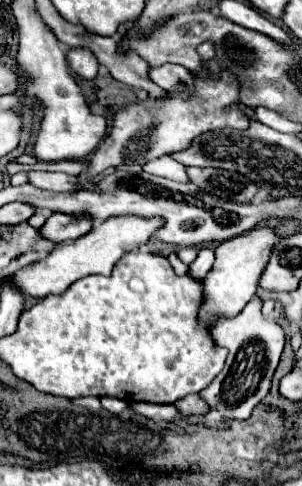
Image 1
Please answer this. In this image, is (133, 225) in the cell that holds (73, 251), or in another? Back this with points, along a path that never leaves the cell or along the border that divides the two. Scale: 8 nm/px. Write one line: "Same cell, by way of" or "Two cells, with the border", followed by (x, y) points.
Same cell, by way of (104, 250)

